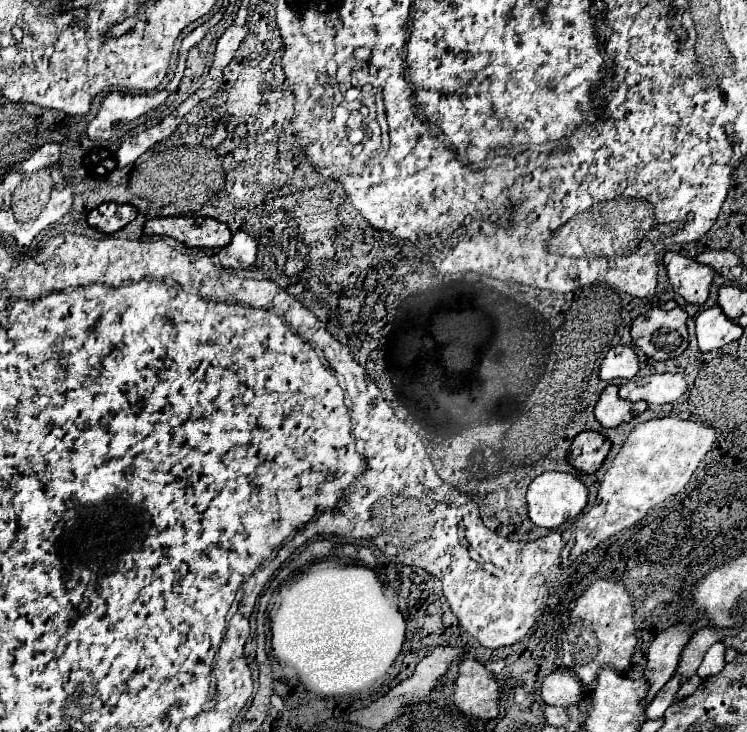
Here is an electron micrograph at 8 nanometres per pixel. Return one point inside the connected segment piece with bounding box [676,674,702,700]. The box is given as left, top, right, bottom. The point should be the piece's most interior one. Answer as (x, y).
(691, 684)

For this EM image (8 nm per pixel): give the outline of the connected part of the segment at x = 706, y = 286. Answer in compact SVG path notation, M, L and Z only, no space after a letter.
M668 252L664 256L664 264L668 270L668 278L674 290L690 304L704 304L716 276L714 268L696 262L694 258L686 258L676 252Z

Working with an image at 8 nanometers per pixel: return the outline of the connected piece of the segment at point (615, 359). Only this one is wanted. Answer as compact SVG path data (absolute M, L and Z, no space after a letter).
M614 346L602 366L600 366L600 378L612 380L612 378L634 378L640 370L640 362L636 352L630 346Z

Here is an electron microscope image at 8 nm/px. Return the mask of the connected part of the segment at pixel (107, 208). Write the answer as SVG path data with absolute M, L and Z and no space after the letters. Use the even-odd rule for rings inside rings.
M100 204L96 210L92 210L88 214L88 224L100 232L106 232L106 234L114 234L118 232L120 228L124 228L128 222L132 222L136 216L138 216L138 210L130 204ZM120 208L124 208L124 212L120 212Z

